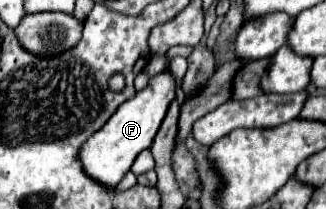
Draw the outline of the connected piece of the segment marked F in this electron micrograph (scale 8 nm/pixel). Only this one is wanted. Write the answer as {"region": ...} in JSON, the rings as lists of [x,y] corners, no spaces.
{"region":[[[159,73],[149,81],[149,85],[135,93],[127,103],[119,105],[119,109],[111,115],[111,119],[95,131],[79,151],[79,161],[83,165],[83,171],[87,177],[95,179],[103,187],[117,187],[117,183],[125,177],[125,173],[131,169],[135,157],[151,147],[151,141],[167,113],[169,103],[175,99],[175,79],[171,73]]]}

